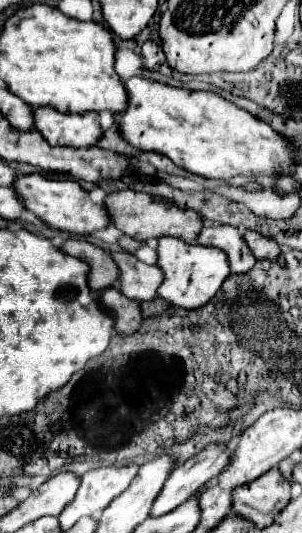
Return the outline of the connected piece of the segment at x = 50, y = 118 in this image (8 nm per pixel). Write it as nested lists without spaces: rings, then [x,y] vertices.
[[[39,107],[33,111],[35,117],[35,129],[51,143],[51,145],[63,145],[63,147],[93,147],[101,135],[103,129],[99,125],[97,113],[59,113],[51,107]]]

